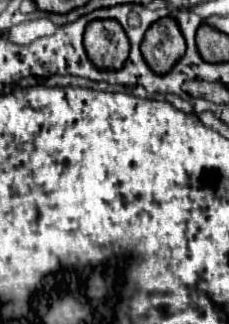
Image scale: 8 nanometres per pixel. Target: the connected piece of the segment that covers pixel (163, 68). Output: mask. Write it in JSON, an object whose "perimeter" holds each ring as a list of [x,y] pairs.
{"perimeter":[[[164,18],[148,28],[142,42],[142,56],[156,74],[168,74],[184,52],[186,42],[174,20]]]}

